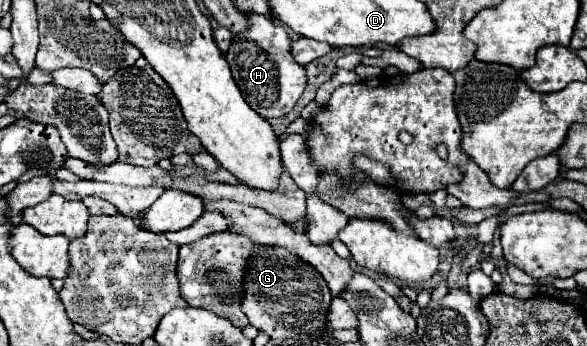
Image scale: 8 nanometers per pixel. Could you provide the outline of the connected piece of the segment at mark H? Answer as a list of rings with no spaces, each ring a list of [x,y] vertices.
[[[249,17],[251,21],[251,29],[243,35],[243,37],[235,37],[233,45],[229,49],[229,53],[225,53],[225,59],[231,67],[233,79],[237,83],[237,87],[241,89],[245,101],[249,103],[249,107],[259,113],[263,119],[271,119],[271,117],[283,117],[287,115],[297,99],[303,95],[303,89],[307,85],[307,75],[305,75],[305,67],[297,65],[291,57],[291,39],[287,35],[287,31],[281,25],[275,25],[273,19],[269,17]]]

